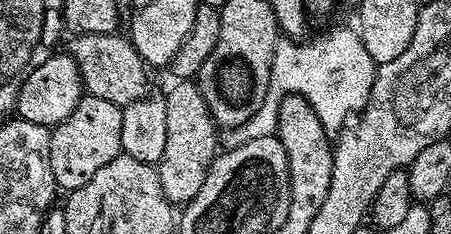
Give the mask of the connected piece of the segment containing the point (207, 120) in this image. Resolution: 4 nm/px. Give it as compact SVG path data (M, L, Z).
M194 79L175 80L172 85L171 93L165 96L165 154L161 154L157 167L165 198L172 205L186 206L201 190L201 182L205 182L205 174L217 155L215 143L220 143L221 136L198 83Z

